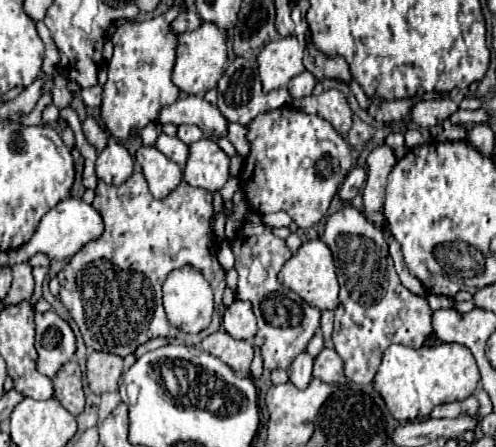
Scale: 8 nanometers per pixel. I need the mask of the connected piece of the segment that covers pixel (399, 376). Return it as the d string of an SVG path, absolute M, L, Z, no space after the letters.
M440 343L436 347L404 347L392 345L384 353L376 373L376 391L382 395L390 413L398 421L416 421L430 417L432 409L444 403L468 399L480 381L474 355L460 343Z

